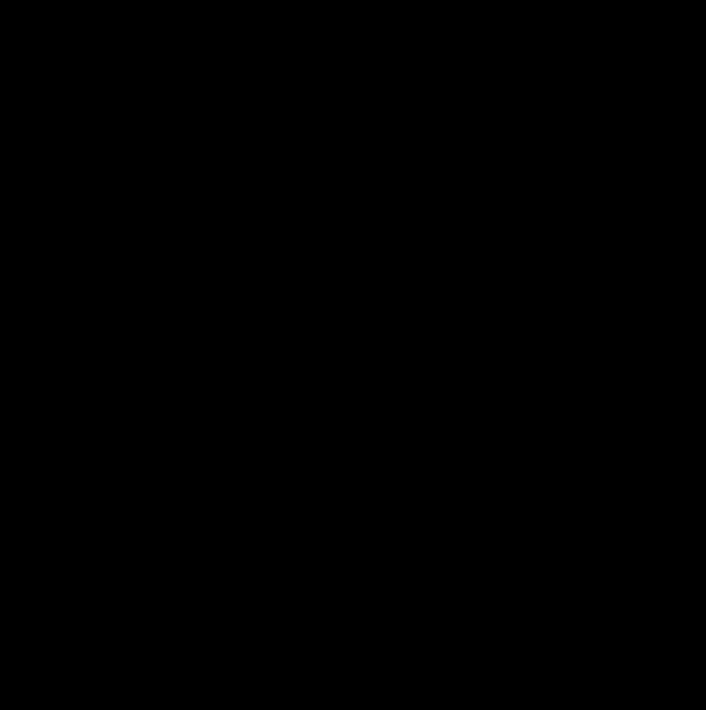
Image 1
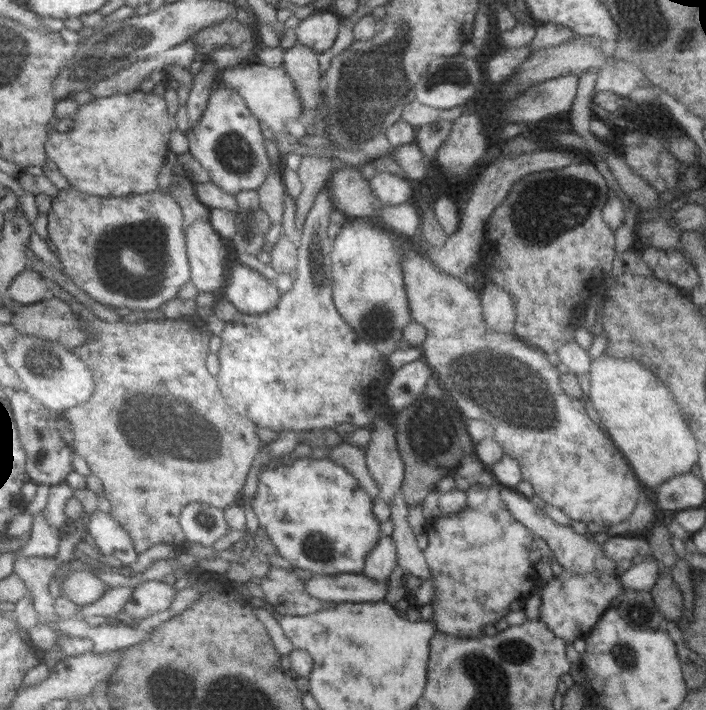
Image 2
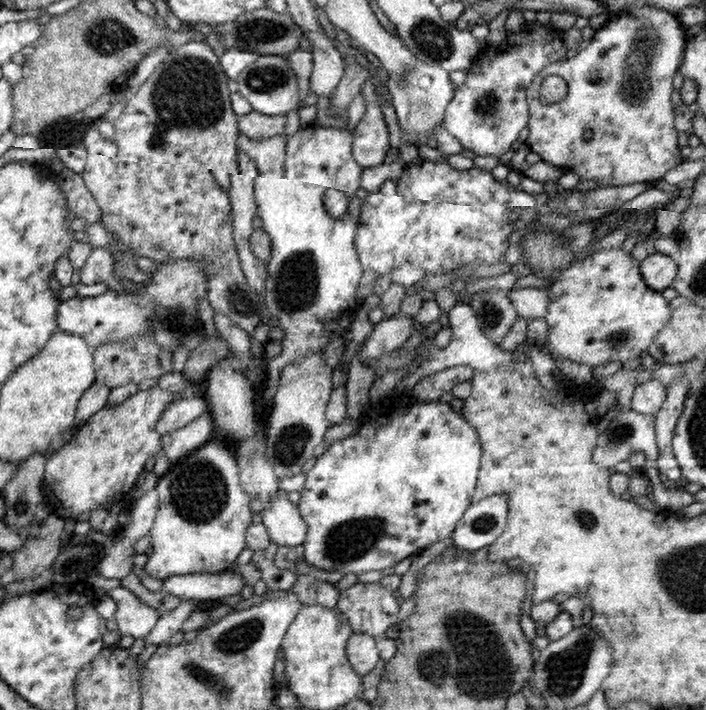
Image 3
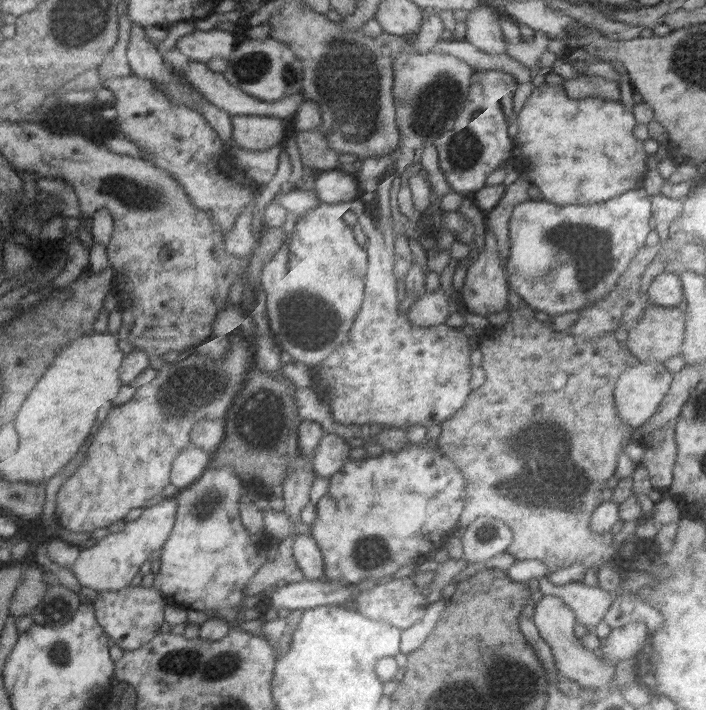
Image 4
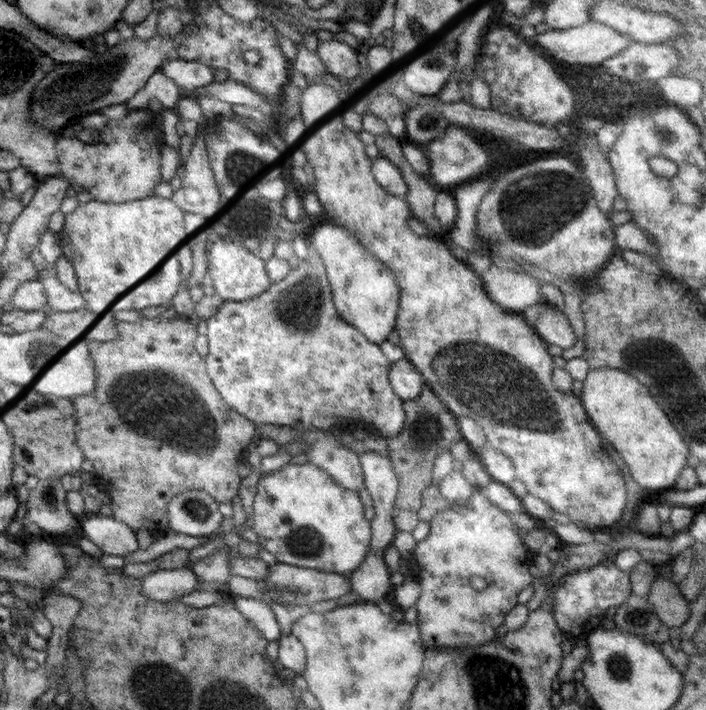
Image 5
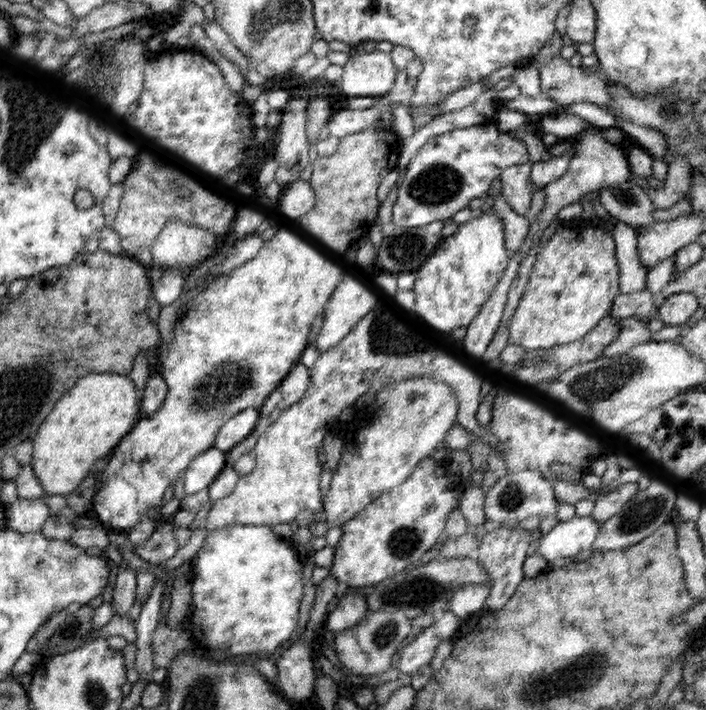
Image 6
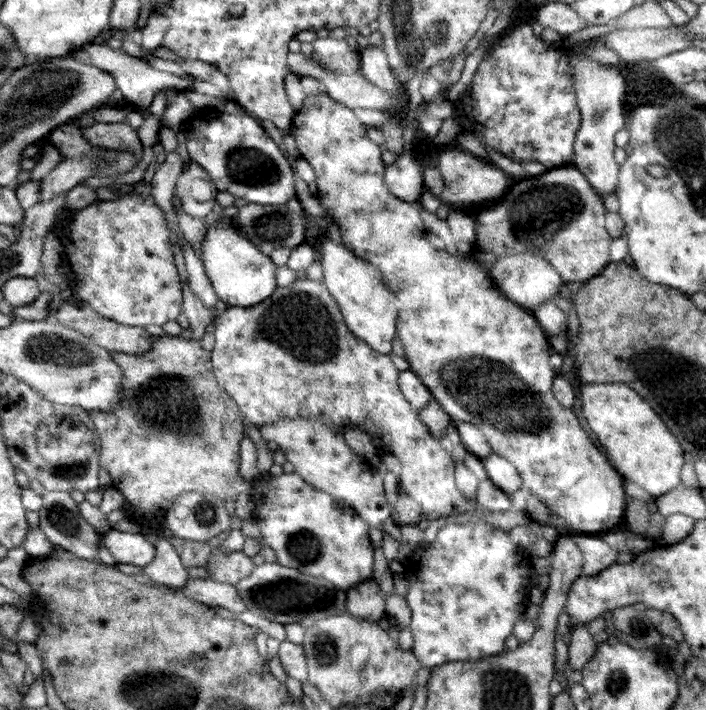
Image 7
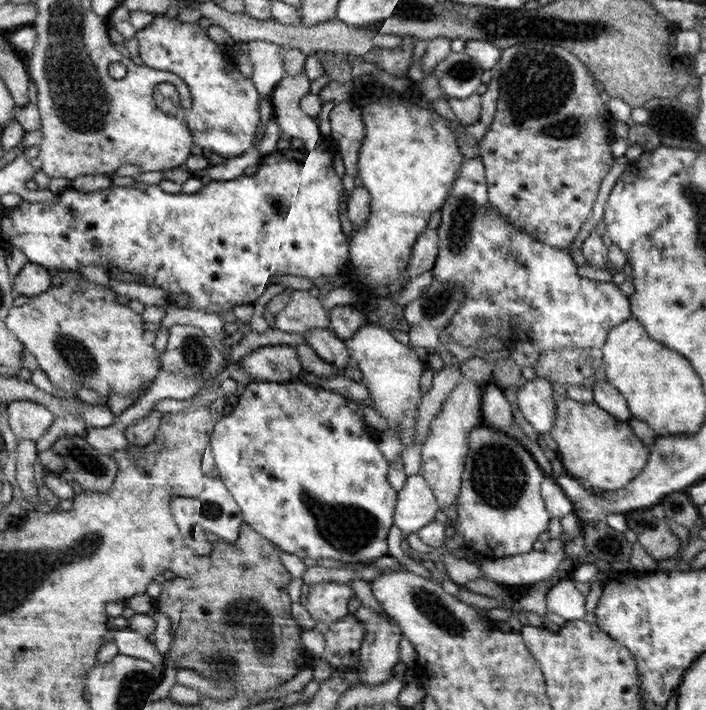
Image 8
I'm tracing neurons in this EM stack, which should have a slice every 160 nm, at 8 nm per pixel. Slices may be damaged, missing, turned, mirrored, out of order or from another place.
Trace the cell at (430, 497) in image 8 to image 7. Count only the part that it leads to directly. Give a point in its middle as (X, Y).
(367, 600)

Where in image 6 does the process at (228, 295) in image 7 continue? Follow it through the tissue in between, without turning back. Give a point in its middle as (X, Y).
(451, 287)

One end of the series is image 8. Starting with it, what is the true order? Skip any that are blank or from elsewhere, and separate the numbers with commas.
8, 3, 4, 2, 5, 7, 6

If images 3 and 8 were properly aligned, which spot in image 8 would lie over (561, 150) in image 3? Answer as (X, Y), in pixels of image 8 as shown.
(155, 161)

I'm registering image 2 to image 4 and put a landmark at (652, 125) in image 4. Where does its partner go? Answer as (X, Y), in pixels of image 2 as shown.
(43, 118)

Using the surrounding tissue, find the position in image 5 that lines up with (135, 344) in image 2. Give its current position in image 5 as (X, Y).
(128, 336)

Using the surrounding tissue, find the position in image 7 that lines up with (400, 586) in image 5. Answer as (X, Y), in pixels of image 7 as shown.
(404, 590)

